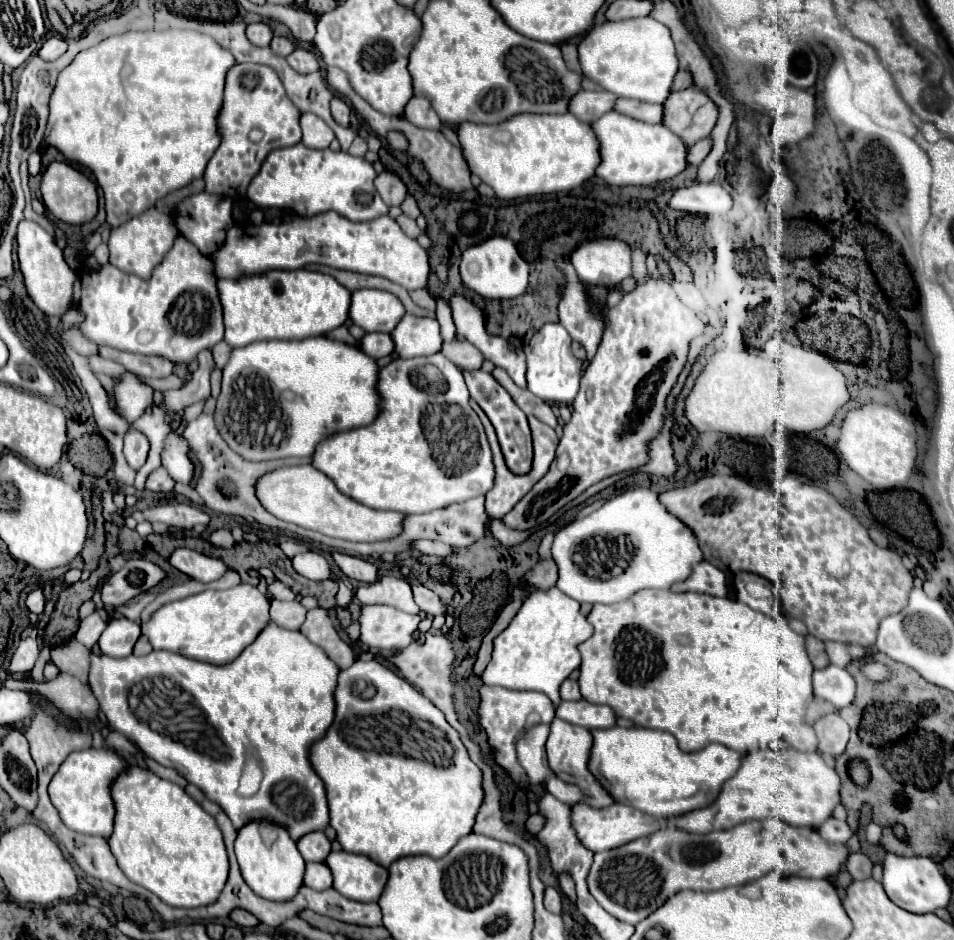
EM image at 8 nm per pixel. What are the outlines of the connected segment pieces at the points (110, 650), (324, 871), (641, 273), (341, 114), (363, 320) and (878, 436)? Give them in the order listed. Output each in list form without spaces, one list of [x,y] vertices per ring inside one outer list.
[[[112,618],[100,636],[100,650],[110,658],[126,658],[132,654],[140,636],[140,624],[126,618]]]
[[[308,862],[306,864],[306,872],[304,872],[304,884],[316,890],[324,890],[332,886],[332,878],[330,878],[330,870],[326,864],[322,862]]]
[[[636,248],[636,250],[632,250],[632,256],[634,256],[632,278],[637,282],[646,276],[646,254],[640,248]]]
[[[332,98],[332,116],[340,126],[350,126],[350,114],[352,114],[352,110],[344,100]]]
[[[356,290],[352,292],[352,302],[350,302],[350,312],[348,312],[350,320],[360,326],[366,332],[392,332],[394,324],[400,322],[400,318],[404,316],[404,306],[400,304],[400,300],[396,300],[396,296],[392,296],[390,292],[384,290]]]
[[[872,402],[850,410],[840,424],[840,438],[836,444],[846,464],[866,482],[870,482],[876,490],[904,488],[908,478],[912,476],[916,462],[914,422],[894,406]]]

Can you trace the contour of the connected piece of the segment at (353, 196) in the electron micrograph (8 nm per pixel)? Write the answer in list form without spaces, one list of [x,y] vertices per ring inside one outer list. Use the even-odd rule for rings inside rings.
[[[302,142],[272,150],[256,178],[248,186],[248,198],[262,208],[290,208],[298,216],[316,216],[324,212],[338,212],[352,222],[366,222],[388,214],[388,206],[382,202],[374,188],[374,166],[364,158],[350,156],[348,152],[314,150]]]

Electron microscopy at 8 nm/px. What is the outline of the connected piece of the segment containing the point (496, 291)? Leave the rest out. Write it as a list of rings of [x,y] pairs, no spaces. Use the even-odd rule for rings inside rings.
[[[492,236],[462,252],[460,258],[462,284],[487,300],[512,300],[528,288],[528,262],[520,256],[516,244],[506,236]]]

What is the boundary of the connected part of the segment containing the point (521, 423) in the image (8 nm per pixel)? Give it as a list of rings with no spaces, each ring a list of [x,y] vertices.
[[[484,370],[464,372],[464,378],[466,378],[468,390],[470,390],[470,398],[474,398],[480,404],[480,408],[486,412],[492,426],[496,428],[508,468],[512,468],[512,472],[528,472],[528,468],[532,464],[532,438],[530,438],[526,414],[514,404],[510,394],[488,372],[484,372]]]

